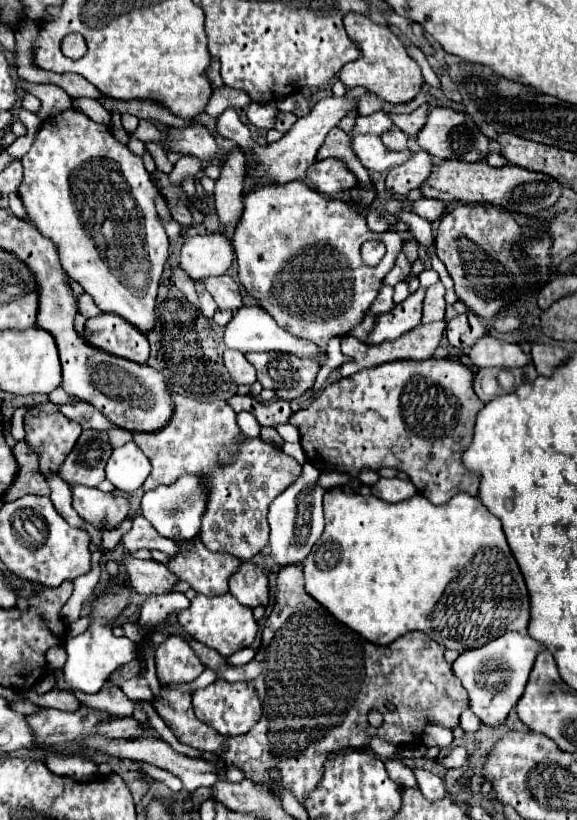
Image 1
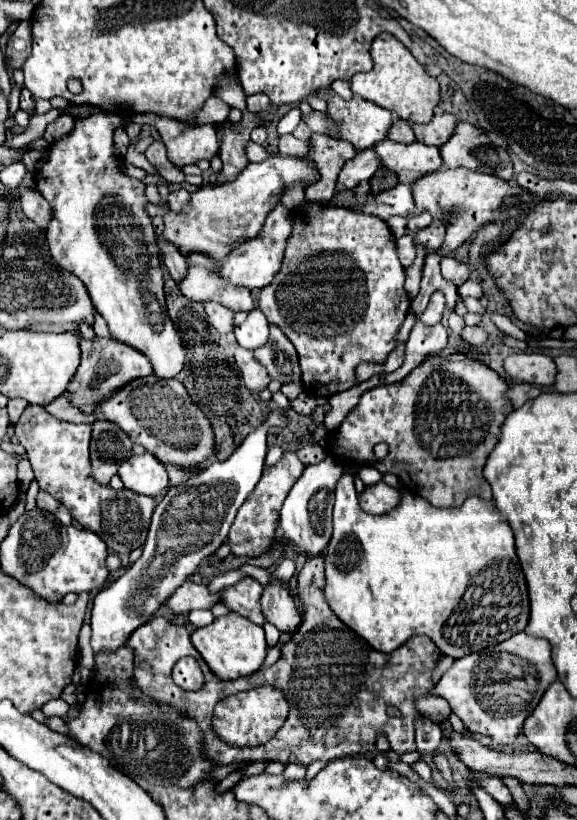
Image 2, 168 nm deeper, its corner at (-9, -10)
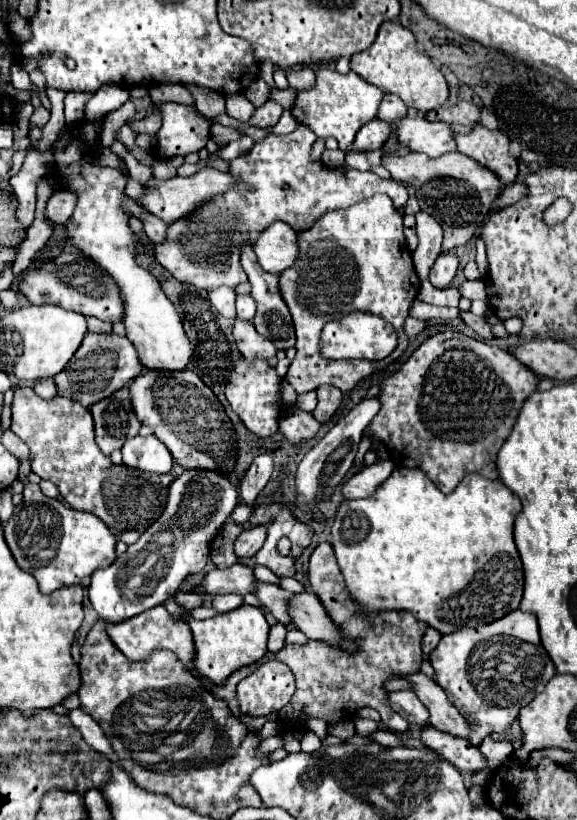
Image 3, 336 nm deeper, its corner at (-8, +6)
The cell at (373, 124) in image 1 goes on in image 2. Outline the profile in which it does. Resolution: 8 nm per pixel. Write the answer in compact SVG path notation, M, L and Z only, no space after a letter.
M333 96L329 100L327 114L343 124L339 138L351 142L357 150L367 150L385 140L389 126L393 124L389 110L367 100L359 100L357 96L351 100Z

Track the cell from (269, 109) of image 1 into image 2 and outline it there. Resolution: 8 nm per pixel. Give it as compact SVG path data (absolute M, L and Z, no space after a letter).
M283 134L283 136L279 136L279 154L305 156L307 154L307 142L297 140L293 134Z

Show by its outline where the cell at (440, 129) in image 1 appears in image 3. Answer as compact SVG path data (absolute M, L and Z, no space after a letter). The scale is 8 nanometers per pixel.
M476 124L470 134L456 136L458 150L478 164L496 172L502 186L514 184L518 176L518 160L510 156L510 140L500 130L488 130Z

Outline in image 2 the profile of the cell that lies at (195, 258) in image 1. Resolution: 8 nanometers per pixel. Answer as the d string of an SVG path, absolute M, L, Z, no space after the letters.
M277 204L273 208L273 212L267 216L263 232L253 240L245 240L245 242L237 244L229 252L229 256L225 260L221 260L221 264L217 266L217 272L221 274L221 278L229 280L235 286L245 286L249 290L259 290L259 288L267 286L279 270L281 256L283 256L283 250L285 250L285 240L291 234L289 216L291 216L291 212L283 204Z

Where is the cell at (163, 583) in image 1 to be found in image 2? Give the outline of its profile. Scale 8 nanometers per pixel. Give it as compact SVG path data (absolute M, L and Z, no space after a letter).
M185 580L185 584L181 584L181 588L173 592L173 596L169 596L169 602L165 602L165 606L173 614L187 614L195 608L211 608L215 602L219 602L219 592L209 594L205 584L195 584L193 580Z

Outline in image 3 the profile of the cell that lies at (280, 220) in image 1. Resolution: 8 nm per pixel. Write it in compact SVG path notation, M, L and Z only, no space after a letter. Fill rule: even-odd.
M384 194L372 196L350 208L324 214L310 230L298 234L298 246L300 246L300 256L298 256L296 264L280 274L280 290L292 312L294 328L296 328L296 358L290 364L286 382L292 384L298 394L316 390L322 384L332 384L332 386L340 388L342 392L352 392L358 386L358 382L366 380L372 372L386 368L390 362L400 358L408 348L408 336L404 334L404 320L418 294L420 280L418 280L418 274L412 264L412 254L406 246L406 238L402 234L402 214L398 212L398 208L392 204L392 200L388 196L384 196ZM352 310L368 310L372 314L382 316L384 320L388 320L394 326L398 340L400 340L394 354L390 354L388 358L384 358L380 362L324 360L320 356L318 342L320 342L320 332L322 332L324 324L330 320L338 320Z

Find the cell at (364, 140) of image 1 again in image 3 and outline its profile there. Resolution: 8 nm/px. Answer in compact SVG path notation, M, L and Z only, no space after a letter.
M424 116L404 118L396 124L398 140L406 144L412 152L424 152L430 158L438 158L446 152L456 150L456 140L452 128L442 124L440 120L430 122Z

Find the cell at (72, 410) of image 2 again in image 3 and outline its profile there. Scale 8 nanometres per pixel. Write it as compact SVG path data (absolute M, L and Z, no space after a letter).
M52 378L48 380L36 380L36 384L32 386L32 390L42 396L42 398L54 398L56 396L56 384Z

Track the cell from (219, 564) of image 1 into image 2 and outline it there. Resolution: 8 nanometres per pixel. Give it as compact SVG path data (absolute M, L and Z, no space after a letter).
M245 576L243 580L239 580L237 584L233 586L227 586L221 590L221 602L241 614L241 616L247 616L249 620L253 620L255 624L263 626L265 618L261 616L261 608L259 608L259 596L261 596L261 584L251 578L251 576Z

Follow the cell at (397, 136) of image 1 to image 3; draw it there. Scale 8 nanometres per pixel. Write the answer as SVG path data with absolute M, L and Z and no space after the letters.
M384 94L384 100L380 102L378 108L378 118L392 124L404 116L406 116L406 106L402 104L402 100L396 94Z

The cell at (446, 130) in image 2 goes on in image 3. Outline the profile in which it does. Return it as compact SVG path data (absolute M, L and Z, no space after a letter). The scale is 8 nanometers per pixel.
M458 102L452 108L438 108L426 114L428 120L442 120L452 124L454 132L468 132L472 124L480 122L480 108L472 102Z

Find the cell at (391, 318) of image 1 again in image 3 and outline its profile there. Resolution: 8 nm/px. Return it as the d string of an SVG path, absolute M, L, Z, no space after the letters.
M442 252L438 256L438 260L434 262L432 270L430 270L430 282L436 288L448 288L448 284L454 280L456 270L458 270L458 256L452 252Z

